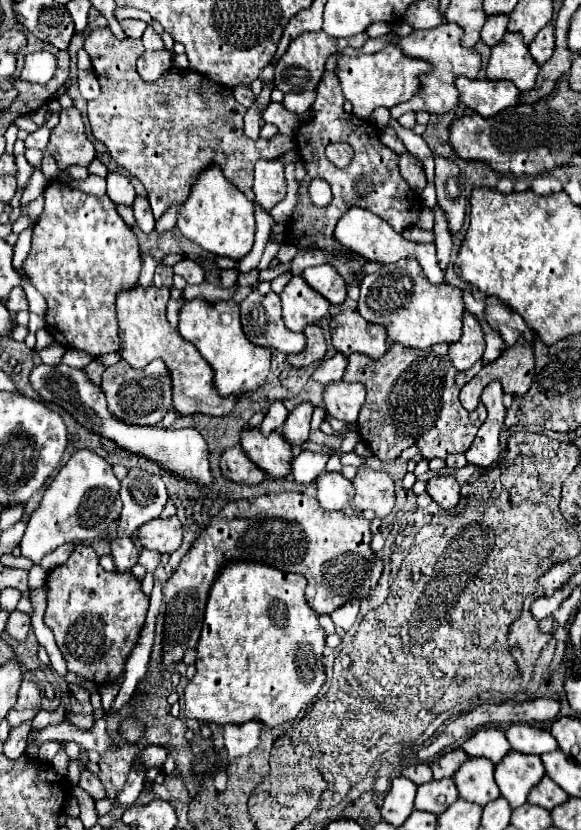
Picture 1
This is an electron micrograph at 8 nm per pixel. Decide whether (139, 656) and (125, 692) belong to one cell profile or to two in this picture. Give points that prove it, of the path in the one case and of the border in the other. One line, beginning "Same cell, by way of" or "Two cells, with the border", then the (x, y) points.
Same cell, by way of (133, 674)

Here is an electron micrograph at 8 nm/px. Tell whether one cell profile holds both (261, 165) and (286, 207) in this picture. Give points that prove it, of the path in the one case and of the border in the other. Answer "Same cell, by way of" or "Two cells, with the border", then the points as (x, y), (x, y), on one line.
Two cells, with the border (269, 213), (272, 211), (272, 208), (276, 207), (276, 204), (279, 204), (285, 198), (287, 180), (284, 168), (287, 167), (287, 163), (292, 163)

